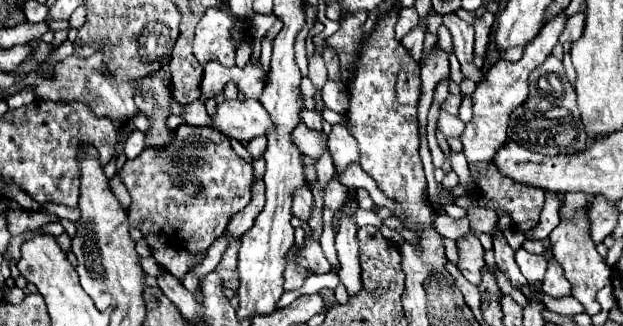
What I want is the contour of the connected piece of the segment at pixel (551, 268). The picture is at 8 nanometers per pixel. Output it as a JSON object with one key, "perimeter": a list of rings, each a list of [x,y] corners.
{"perimeter":[[[552,257],[548,261],[548,271],[546,271],[546,277],[542,281],[542,291],[552,295],[552,297],[562,297],[562,295],[570,295],[570,289],[572,289],[572,285],[564,277],[564,269]]]}

